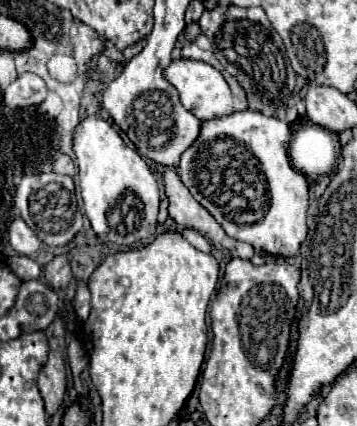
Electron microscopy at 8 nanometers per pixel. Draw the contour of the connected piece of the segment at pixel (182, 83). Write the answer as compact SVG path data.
M173 60L171 66L165 70L165 78L177 88L183 106L193 112L199 120L207 122L213 118L223 118L229 116L233 112L233 96L231 90L225 82L225 78L221 76L219 70L215 70L211 64L205 62L197 62L197 60Z

